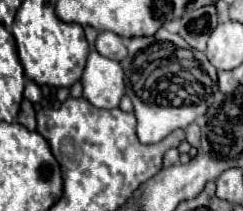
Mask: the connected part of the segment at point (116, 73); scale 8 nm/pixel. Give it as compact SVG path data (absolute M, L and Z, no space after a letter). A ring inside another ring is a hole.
M91 51L81 77L83 97L101 109L115 109L125 93L123 69L119 61L107 59L97 51Z

